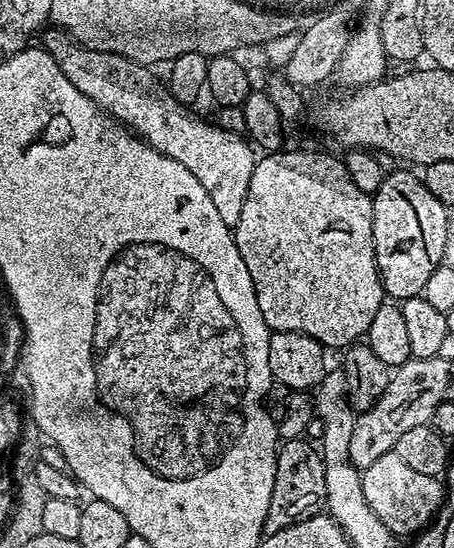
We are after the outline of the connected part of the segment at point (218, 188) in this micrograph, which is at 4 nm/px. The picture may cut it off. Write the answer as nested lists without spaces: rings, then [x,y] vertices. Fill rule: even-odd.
[[[58,28],[44,29],[42,38],[42,49],[53,56],[57,68],[65,72],[69,84],[73,84],[81,96],[87,96],[100,110],[110,114],[116,122],[126,126],[154,150],[189,168],[189,172],[197,176],[201,188],[209,192],[209,200],[213,200],[221,220],[225,220],[227,226],[235,227],[237,220],[241,220],[241,208],[245,208],[249,180],[257,161],[256,151],[244,135],[217,127],[206,117],[198,118],[191,108],[175,99],[164,83],[162,86],[155,79],[151,71],[154,69],[144,63],[117,56],[113,52],[82,46]]]

